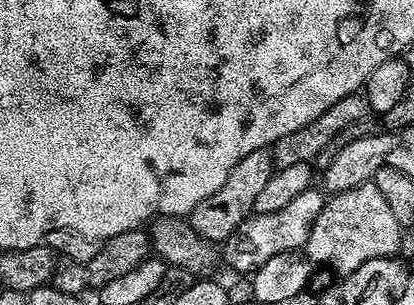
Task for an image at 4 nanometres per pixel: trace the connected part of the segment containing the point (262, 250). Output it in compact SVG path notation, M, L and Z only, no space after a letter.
M311 186L307 190L303 190L303 194L298 194L288 206L283 206L283 210L275 210L271 214L258 212L249 215L224 240L224 263L226 260L237 272L252 274L257 271L259 266L263 266L263 262L275 258L275 254L304 249L307 238L311 234L311 226L315 226L315 220L319 218L319 212L323 210L326 199L326 193L320 187Z

